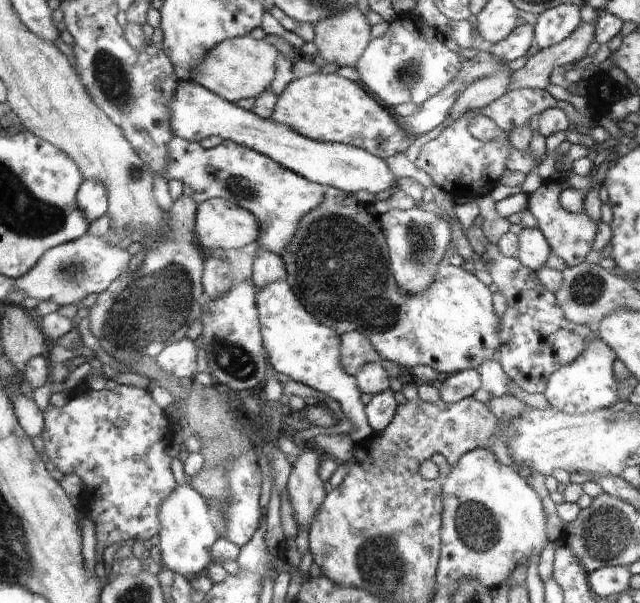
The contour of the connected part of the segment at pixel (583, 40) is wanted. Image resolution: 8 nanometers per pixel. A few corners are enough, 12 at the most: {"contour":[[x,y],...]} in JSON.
{"contour":[[595,22],[513,68],[511,89],[546,89],[555,66],[571,67],[594,40]]}

